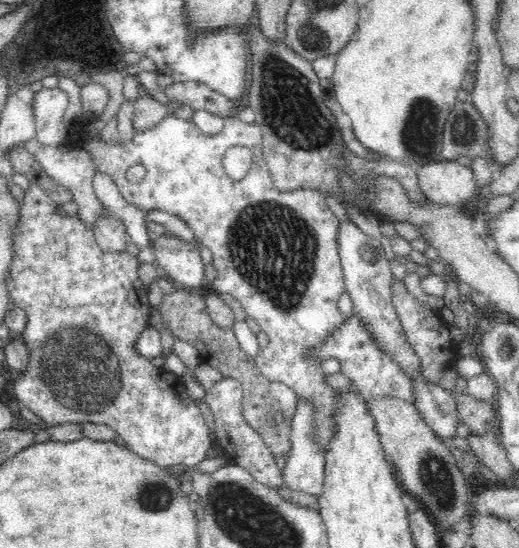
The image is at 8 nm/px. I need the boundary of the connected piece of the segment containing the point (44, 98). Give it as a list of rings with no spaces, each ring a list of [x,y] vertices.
[[[58,86],[52,89],[42,88],[35,93],[32,112],[34,112],[36,140],[40,140],[44,145],[62,145],[69,135],[69,129],[62,123],[68,104],[68,94]]]

